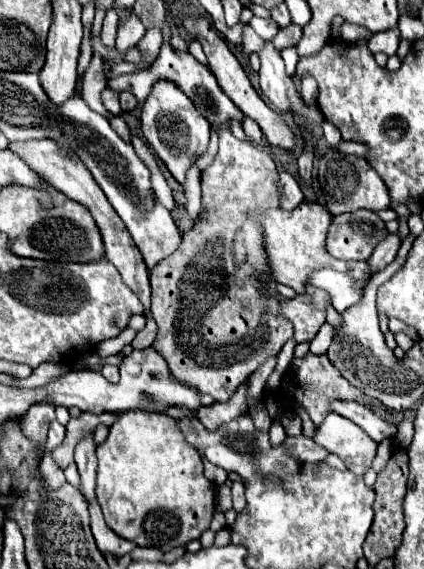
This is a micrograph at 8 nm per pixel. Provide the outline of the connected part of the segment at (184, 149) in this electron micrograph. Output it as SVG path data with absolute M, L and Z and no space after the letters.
M158 81L152 87L150 97L144 103L142 111L142 133L152 145L156 155L164 161L172 177L184 185L186 171L196 163L196 159L208 149L210 141L210 123L200 115L194 103L170 81Z

